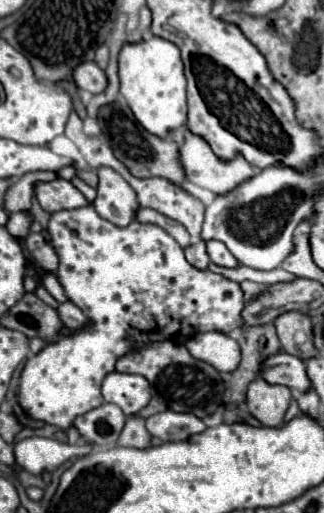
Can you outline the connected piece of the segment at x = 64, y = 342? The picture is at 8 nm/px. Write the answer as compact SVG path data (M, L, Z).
M83 206L77 210L61 210L51 214L47 230L51 244L59 254L57 278L69 300L87 314L93 326L77 330L69 338L63 336L61 342L45 346L39 354L25 362L19 380L17 402L33 420L41 420L57 428L69 428L73 418L101 406L103 378L115 370L115 360L119 356L137 346L149 344L153 340L169 340L181 332L183 338L189 338L195 332L229 332L241 326L241 310L245 300L239 284L209 270L197 270L191 266L183 256L183 248L159 226L133 222L127 228L117 228L103 220L93 210L93 206Z

